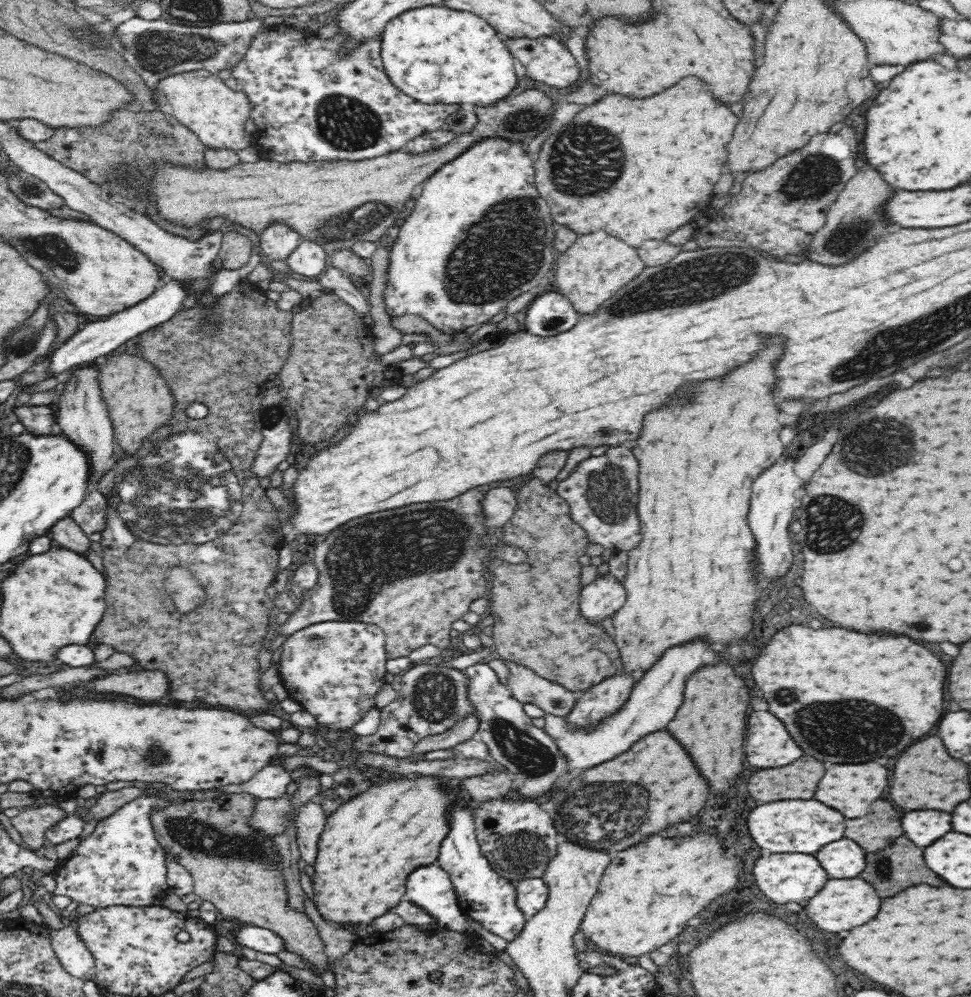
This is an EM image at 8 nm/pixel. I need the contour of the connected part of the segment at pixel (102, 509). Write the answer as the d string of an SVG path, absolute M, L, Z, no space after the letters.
M90 490L81 505L69 512L68 516L74 519L86 535L89 535L104 531L106 508L108 508L108 502L105 495L96 490Z

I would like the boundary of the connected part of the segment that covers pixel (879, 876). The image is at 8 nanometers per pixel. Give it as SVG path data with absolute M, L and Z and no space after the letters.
M900 836L892 846L887 846L880 850L880 852L866 853L866 870L860 874L864 880L868 880L880 898L888 898L888 896L896 896L898 892L902 892L908 886L926 882L932 886L944 886L944 880L940 876L936 876L924 862L922 858L922 850L912 844L908 838Z

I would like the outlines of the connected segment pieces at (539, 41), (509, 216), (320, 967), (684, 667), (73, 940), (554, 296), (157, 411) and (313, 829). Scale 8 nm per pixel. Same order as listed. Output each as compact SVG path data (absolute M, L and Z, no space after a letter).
M551 36L538 38L510 38L504 42L512 56L526 68L527 76L536 82L554 86L561 91L568 91L575 87L580 79L580 70L574 56L559 40Z
M484 139L474 146L471 146L466 152L457 156L450 163L440 167L417 191L414 211L406 218L406 221L399 222L394 229L393 235L395 241L389 251L389 263L386 273L386 290L384 290L384 305L386 305L386 314L391 319L404 315L416 315L427 320L432 326L448 334L455 334L464 331L470 326L486 324L492 320L507 304L518 298L524 292L533 292L545 284L545 277L552 264L556 261L556 255L553 251L555 241L554 226L556 222L550 218L548 204L540 198L536 186L534 186L534 166L529 156L526 156L525 145L523 142L514 142L506 139Z
M224 793L205 801L175 802L166 806L159 803L150 808L148 817L165 854L192 875L193 893L197 897L211 902L220 918L271 930L284 940L288 952L312 962L316 966L315 974L320 975L326 970L328 958L318 929L306 914L293 912L288 907L281 855L272 837L246 823L257 799L248 793Z
M690 640L686 644L668 648L652 668L637 676L628 700L624 700L624 704L616 708L616 712L604 716L604 720L598 720L588 728L576 728L574 724L569 724L566 717L547 714L544 729L562 752L566 760L566 771L587 771L607 760L615 759L642 736L666 728L676 710L682 706L686 676L694 674L704 664L702 654L710 648L710 642L706 640Z
M62 926L58 929L47 929L54 953L61 965L77 979L95 980L95 959L88 951L78 930L71 926Z
M552 288L546 289L527 307L524 330L536 336L554 336L570 330L579 315L568 297Z
M119 350L108 355L105 366L100 368L99 385L108 406L116 445L130 455L137 452L144 438L172 420L175 400L167 381L153 364L143 360L139 354L126 354Z
M313 801L304 804L296 814L297 843L301 859L310 867L314 867L318 854L318 841L326 826L326 816L322 806Z

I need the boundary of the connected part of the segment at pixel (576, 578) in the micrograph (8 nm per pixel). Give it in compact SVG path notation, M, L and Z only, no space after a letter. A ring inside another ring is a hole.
M536 477L528 480L518 492L517 507L511 520L501 528L501 542L517 546L527 554L524 562L517 565L492 559L487 568L492 573L490 591L487 602L490 607L487 612L496 616L497 625L493 626L495 656L520 664L543 676L552 682L565 686L568 690L579 694L592 684L598 684L606 676L612 676L623 668L619 648L613 637L606 634L601 624L588 624L588 619L580 616L579 598L582 586L580 585L580 568L578 558L584 555L587 548L587 538L580 526L570 517L568 503L560 498L557 492L550 490L548 485ZM532 628L536 634L540 632L542 638L528 638L532 636ZM550 628L548 640L544 638L544 630Z

